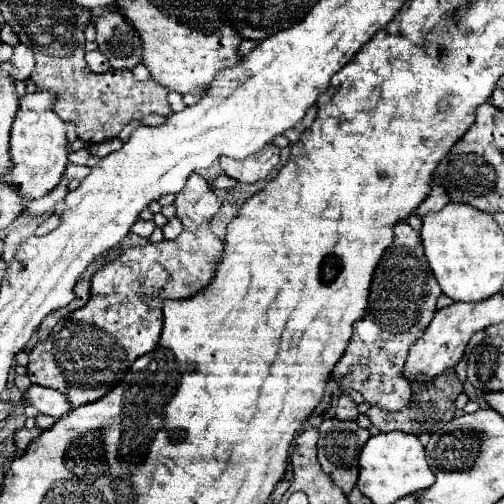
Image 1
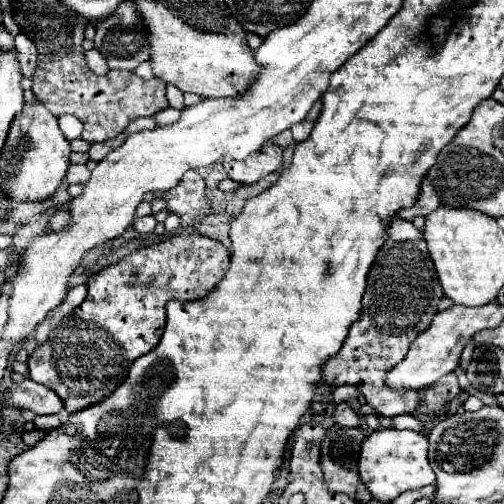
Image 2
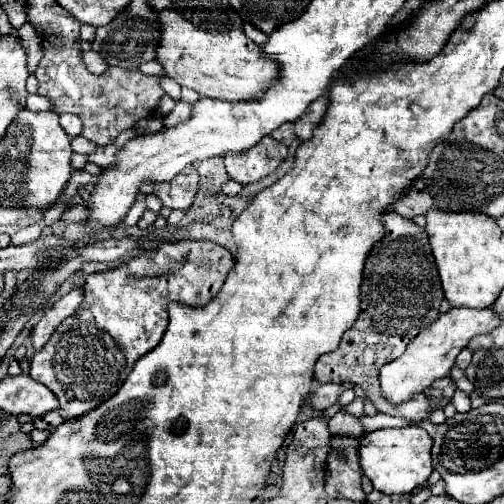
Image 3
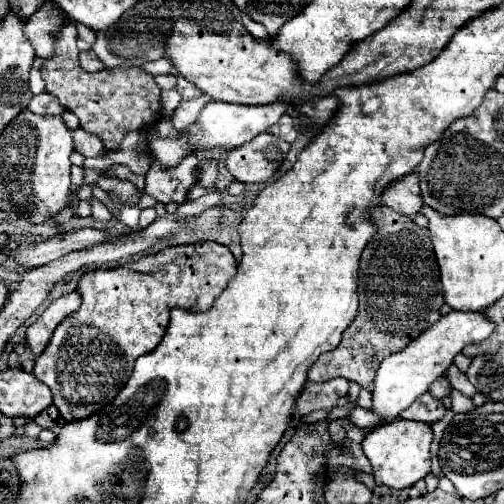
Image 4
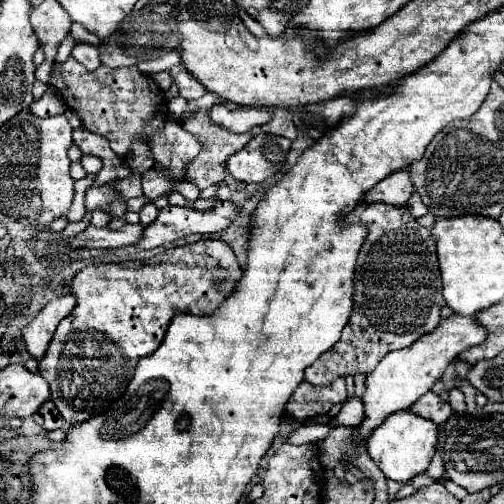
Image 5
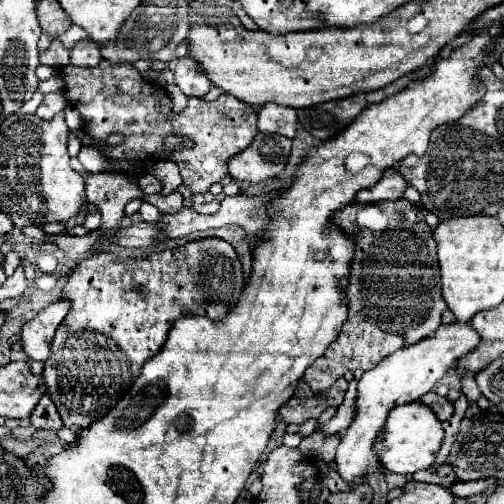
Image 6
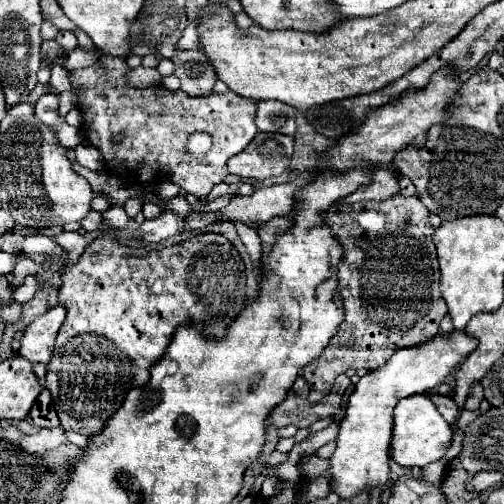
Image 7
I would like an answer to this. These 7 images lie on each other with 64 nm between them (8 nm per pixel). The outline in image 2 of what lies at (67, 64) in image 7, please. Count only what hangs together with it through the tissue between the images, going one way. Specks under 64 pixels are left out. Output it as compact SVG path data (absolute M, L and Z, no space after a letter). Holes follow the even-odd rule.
M94 48L94 50L88 50L86 52L86 62L88 62L88 66L90 66L90 70L94 72L94 74L98 74L98 76L102 76L102 74L106 74L110 68L108 68L108 62L106 62L106 58Z

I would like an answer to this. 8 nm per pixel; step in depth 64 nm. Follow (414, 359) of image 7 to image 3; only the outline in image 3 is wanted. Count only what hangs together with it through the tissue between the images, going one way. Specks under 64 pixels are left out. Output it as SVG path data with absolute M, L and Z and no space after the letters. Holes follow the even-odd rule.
M450 308L448 312L440 314L432 326L422 330L406 348L406 352L386 364L380 370L380 386L384 392L384 398L390 400L392 404L402 404L412 398L416 392L424 392L432 382L444 378L450 374L450 368L456 362L456 356L466 348L468 340L474 338L476 334L492 332L496 326L500 326L500 316L494 310L482 308Z

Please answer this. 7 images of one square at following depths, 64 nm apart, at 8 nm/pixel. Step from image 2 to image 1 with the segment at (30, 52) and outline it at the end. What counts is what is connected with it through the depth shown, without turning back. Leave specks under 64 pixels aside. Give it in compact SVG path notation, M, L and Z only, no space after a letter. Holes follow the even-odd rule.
M18 44L12 56L12 80L14 82L26 80L32 74L32 68L34 68L34 54L28 52L24 44Z

